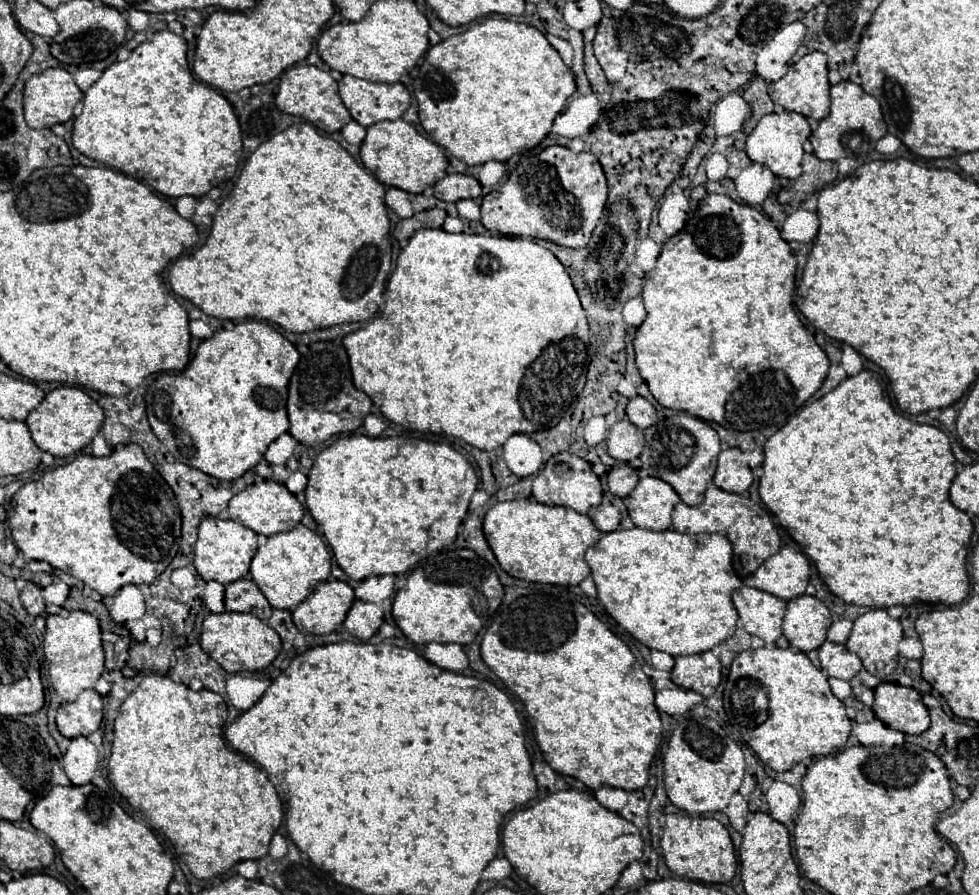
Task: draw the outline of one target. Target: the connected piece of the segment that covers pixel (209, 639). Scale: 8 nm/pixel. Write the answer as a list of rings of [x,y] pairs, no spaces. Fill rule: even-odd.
[[[221,612],[209,614],[202,622],[200,633],[201,647],[217,664],[235,674],[235,672],[263,672],[279,654],[281,640],[277,632],[263,620],[251,614],[239,612]]]

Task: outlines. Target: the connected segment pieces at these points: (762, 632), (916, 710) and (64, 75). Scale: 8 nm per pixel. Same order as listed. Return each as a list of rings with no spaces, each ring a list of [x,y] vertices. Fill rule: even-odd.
[[[741,584],[739,588],[735,588],[731,600],[743,628],[749,634],[755,634],[765,642],[775,642],[779,638],[785,600],[749,584]]]
[[[881,682],[873,694],[873,714],[887,726],[899,728],[907,734],[921,734],[929,726],[927,708],[919,702],[915,688],[897,682]]]
[[[45,68],[43,72],[31,76],[25,84],[25,94],[23,94],[25,122],[29,128],[47,128],[55,122],[67,122],[73,116],[79,98],[81,98],[81,90],[73,82],[69,72],[61,68]]]

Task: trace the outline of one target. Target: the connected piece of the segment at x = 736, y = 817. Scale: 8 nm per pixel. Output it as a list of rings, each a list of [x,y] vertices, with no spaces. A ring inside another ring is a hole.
[[[735,792],[735,794],[731,796],[731,800],[727,802],[727,806],[725,806],[727,818],[729,818],[731,826],[733,826],[739,834],[743,834],[743,826],[745,826],[745,808],[747,808],[747,802],[745,802],[745,798],[743,798],[739,792]]]

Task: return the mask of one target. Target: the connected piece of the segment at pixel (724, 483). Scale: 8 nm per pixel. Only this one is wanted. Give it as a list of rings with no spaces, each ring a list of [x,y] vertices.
[[[739,448],[721,450],[711,482],[727,492],[745,492],[751,480],[753,480],[753,472],[745,464],[743,452]]]

